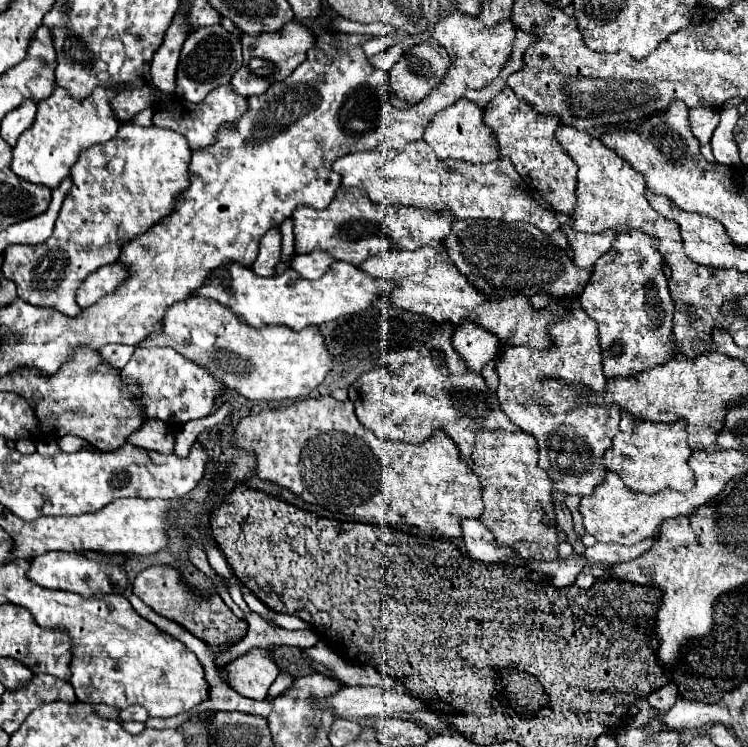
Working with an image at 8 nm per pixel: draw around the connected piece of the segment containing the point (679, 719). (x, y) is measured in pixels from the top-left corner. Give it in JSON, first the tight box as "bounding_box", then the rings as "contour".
{"bounding_box":[659,699,731,729],"contour":[[[677,699],[677,703],[663,715],[659,715],[659,721],[669,729],[697,729],[707,725],[709,721],[721,721],[731,723],[731,713],[727,705],[707,705],[687,699]]]}

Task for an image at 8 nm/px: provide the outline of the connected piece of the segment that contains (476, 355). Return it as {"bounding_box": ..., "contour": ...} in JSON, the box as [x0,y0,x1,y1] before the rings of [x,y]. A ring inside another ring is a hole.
{"bounding_box":[453,321,499,373],"contour":[[[463,321],[457,329],[457,333],[453,335],[453,349],[457,353],[461,353],[461,359],[465,361],[465,365],[475,371],[481,373],[485,363],[495,361],[497,357],[497,349],[499,349],[499,339],[497,335],[489,333],[487,329],[471,323],[471,321]]]}

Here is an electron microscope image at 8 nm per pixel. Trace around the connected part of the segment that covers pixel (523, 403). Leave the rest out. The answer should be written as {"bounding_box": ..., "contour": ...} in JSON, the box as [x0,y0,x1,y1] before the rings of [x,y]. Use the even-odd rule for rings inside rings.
{"bounding_box":[495,297,621,497],"contour":[[[575,297],[563,303],[571,303],[573,309],[563,321],[549,327],[549,335],[557,343],[553,349],[537,351],[531,347],[507,347],[503,351],[495,363],[499,375],[497,399],[501,411],[537,439],[539,465],[549,471],[553,487],[567,495],[585,497],[605,479],[603,453],[619,433],[621,411],[615,405],[589,405],[581,399],[577,387],[559,383],[559,379],[563,379],[567,383],[581,383],[593,391],[605,391],[597,323],[587,317]]]}

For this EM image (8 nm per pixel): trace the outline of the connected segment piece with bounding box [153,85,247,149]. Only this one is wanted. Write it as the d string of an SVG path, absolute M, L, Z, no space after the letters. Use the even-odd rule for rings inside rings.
M225 85L225 87L213 89L201 103L189 103L189 101L185 101L185 99L175 97L175 99L173 99L173 107L175 107L173 111L167 111L167 109L159 107L159 109L155 111L153 123L155 123L157 127L173 129L173 131L185 135L191 149L201 149L201 147L207 147L209 143L215 141L215 131L217 131L219 125L223 125L223 123L233 123L233 121L241 119L241 115L247 111L247 99L241 97L241 95L237 95L231 85Z

